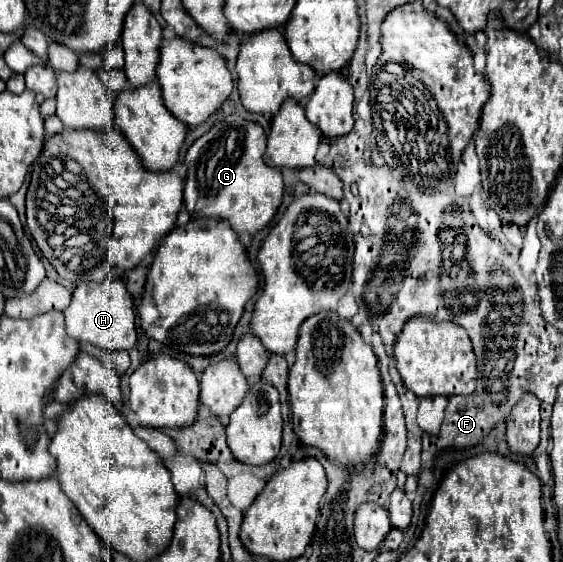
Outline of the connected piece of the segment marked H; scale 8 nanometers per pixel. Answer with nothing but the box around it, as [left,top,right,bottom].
[65,278,137,352]

